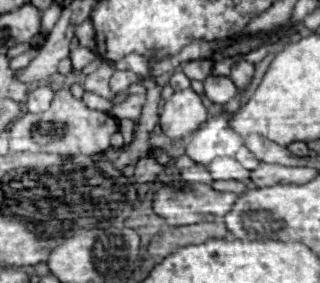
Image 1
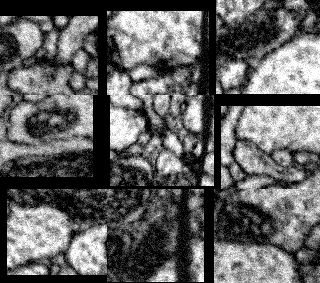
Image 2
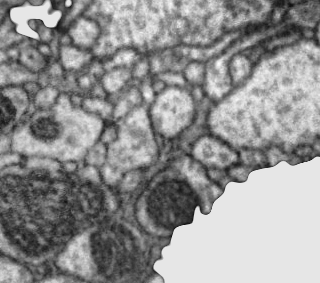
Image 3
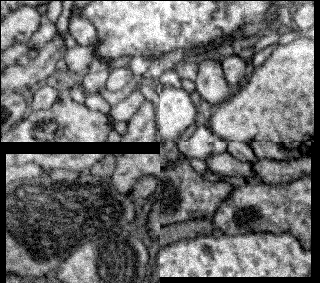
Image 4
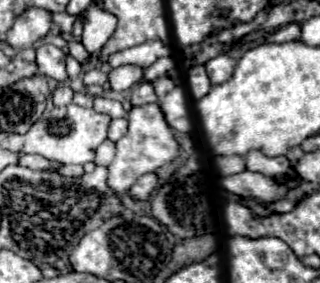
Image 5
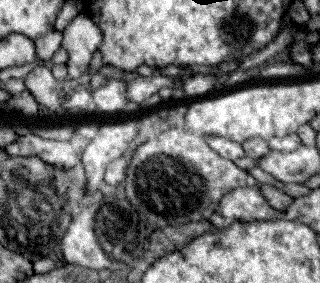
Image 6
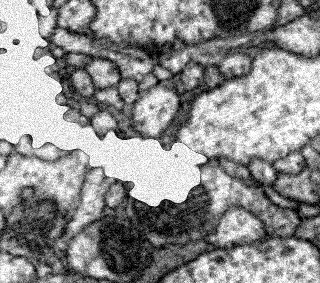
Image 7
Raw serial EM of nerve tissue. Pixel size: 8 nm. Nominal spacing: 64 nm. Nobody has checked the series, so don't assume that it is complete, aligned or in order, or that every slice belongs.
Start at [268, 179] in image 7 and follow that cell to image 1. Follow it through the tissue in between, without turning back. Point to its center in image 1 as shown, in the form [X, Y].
[245, 157]

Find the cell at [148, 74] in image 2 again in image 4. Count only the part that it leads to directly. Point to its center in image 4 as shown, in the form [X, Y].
[139, 65]

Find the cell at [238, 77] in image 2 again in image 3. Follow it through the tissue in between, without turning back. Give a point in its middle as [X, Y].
[240, 67]

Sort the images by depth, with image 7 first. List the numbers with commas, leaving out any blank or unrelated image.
7, 6, 5, 3, 4, 1, 2

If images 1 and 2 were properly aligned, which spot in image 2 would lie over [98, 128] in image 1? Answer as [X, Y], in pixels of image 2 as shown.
[124, 124]

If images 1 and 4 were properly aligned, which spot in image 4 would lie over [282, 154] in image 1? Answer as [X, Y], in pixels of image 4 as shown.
[272, 147]

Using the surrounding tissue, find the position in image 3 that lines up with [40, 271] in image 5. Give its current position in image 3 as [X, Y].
[32, 272]

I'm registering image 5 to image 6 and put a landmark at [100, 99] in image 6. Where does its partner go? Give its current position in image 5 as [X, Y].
[109, 76]

